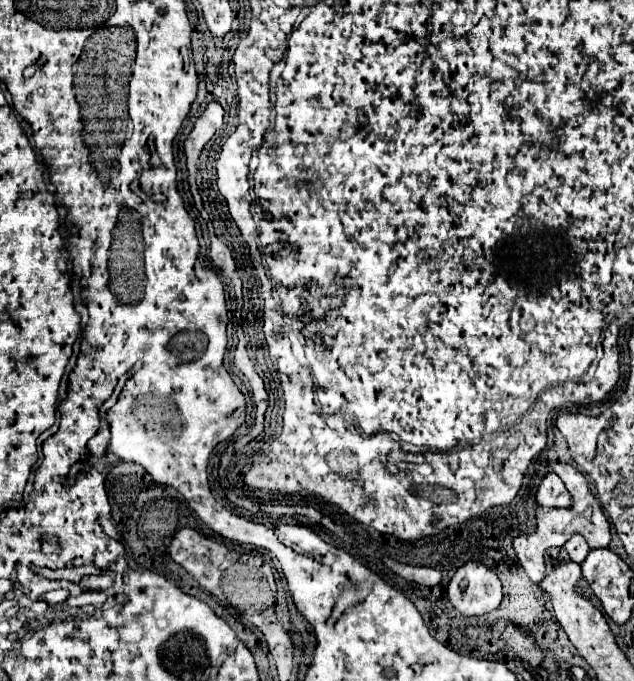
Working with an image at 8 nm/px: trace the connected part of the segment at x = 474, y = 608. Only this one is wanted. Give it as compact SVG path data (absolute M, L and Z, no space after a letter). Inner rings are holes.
M466 562L456 570L448 588L450 604L464 616L484 616L502 602L498 576L480 562Z

